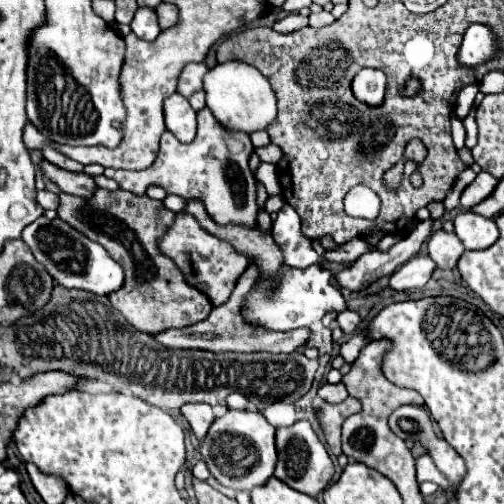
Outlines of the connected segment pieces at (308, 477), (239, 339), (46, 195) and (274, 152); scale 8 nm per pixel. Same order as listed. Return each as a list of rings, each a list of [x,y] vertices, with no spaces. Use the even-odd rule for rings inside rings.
[[[298,420],[292,426],[278,426],[276,428],[276,450],[278,450],[278,464],[276,464],[274,476],[286,482],[290,488],[316,498],[318,492],[322,492],[330,484],[334,476],[334,464],[324,444],[318,440],[316,432],[312,430],[310,422]]]
[[[250,264],[248,270],[244,272],[244,276],[240,276],[230,300],[226,304],[222,304],[220,308],[212,308],[210,316],[206,320],[202,320],[200,324],[192,324],[190,328],[184,330],[172,330],[172,332],[160,332],[156,334],[156,340],[160,340],[160,344],[164,344],[166,348],[200,348],[200,350],[210,350],[210,352],[296,352],[298,348],[302,348],[308,340],[310,340],[310,330],[308,328],[296,328],[292,332],[262,332],[256,328],[250,328],[248,324],[242,324],[242,316],[240,316],[240,308],[242,308],[242,300],[246,296],[246,292],[254,286],[254,282],[258,280],[260,270]]]
[[[42,190],[42,192],[38,192],[38,204],[44,210],[56,210],[58,208],[58,196],[48,192],[48,190]]]
[[[268,144],[264,148],[256,148],[256,154],[264,156],[264,160],[272,162],[272,164],[278,164],[278,160],[282,158],[282,150],[276,144]]]

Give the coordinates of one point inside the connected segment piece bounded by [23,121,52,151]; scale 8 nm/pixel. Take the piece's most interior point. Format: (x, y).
(33, 139)

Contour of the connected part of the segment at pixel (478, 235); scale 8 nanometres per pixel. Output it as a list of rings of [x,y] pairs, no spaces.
[[[460,210],[454,216],[454,232],[466,250],[484,250],[498,240],[498,228],[494,220],[472,210]]]

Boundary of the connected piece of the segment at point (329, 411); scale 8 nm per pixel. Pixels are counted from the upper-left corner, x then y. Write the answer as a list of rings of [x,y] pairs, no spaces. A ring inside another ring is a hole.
[[[346,398],[344,402],[340,404],[320,404],[320,410],[318,410],[318,418],[322,422],[322,430],[326,434],[326,442],[330,446],[330,450],[334,452],[334,456],[340,456],[342,454],[342,448],[340,448],[340,428],[342,428],[342,422],[360,412],[362,410],[362,404],[356,400],[356,398]]]

